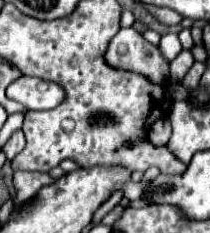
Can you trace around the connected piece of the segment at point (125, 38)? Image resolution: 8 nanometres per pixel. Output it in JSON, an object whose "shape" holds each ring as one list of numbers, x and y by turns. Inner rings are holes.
{"shape":[[120,29,110,41,104,61,114,69,126,69,132,73,142,73,152,77,152,81,170,83,170,67,158,47,148,43,134,29]]}

